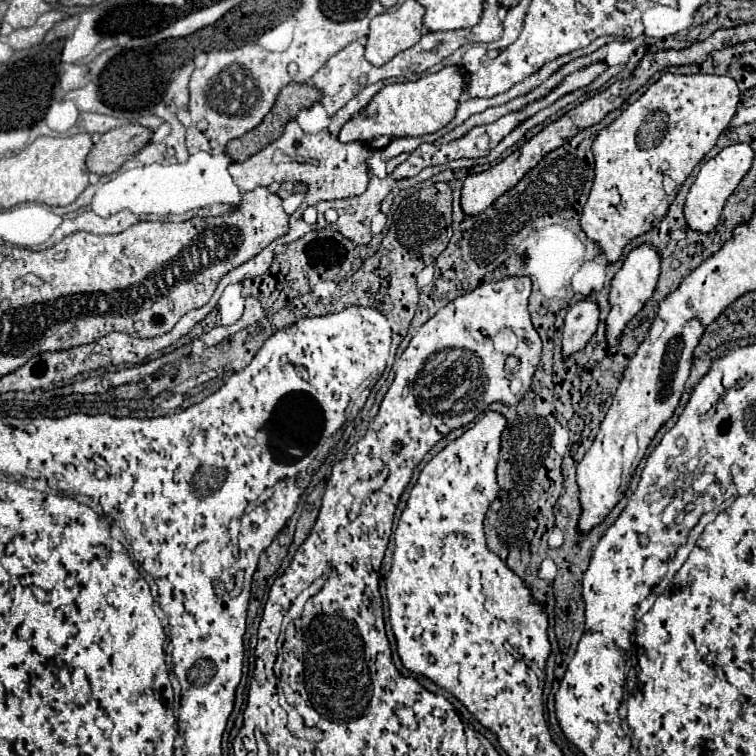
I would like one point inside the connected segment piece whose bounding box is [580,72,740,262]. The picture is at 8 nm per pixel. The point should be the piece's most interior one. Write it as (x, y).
(642, 158)

